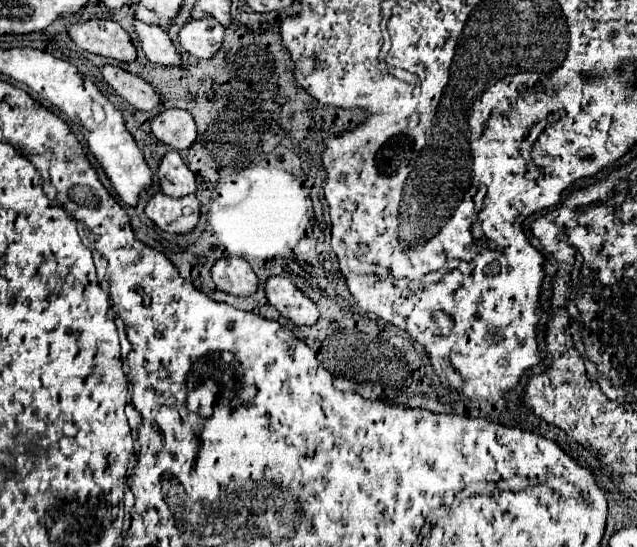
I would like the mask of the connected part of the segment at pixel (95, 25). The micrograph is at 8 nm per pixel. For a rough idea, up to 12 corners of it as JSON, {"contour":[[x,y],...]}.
{"contour":[[111,20],[71,26],[79,48],[119,62],[133,62],[129,34]]}

